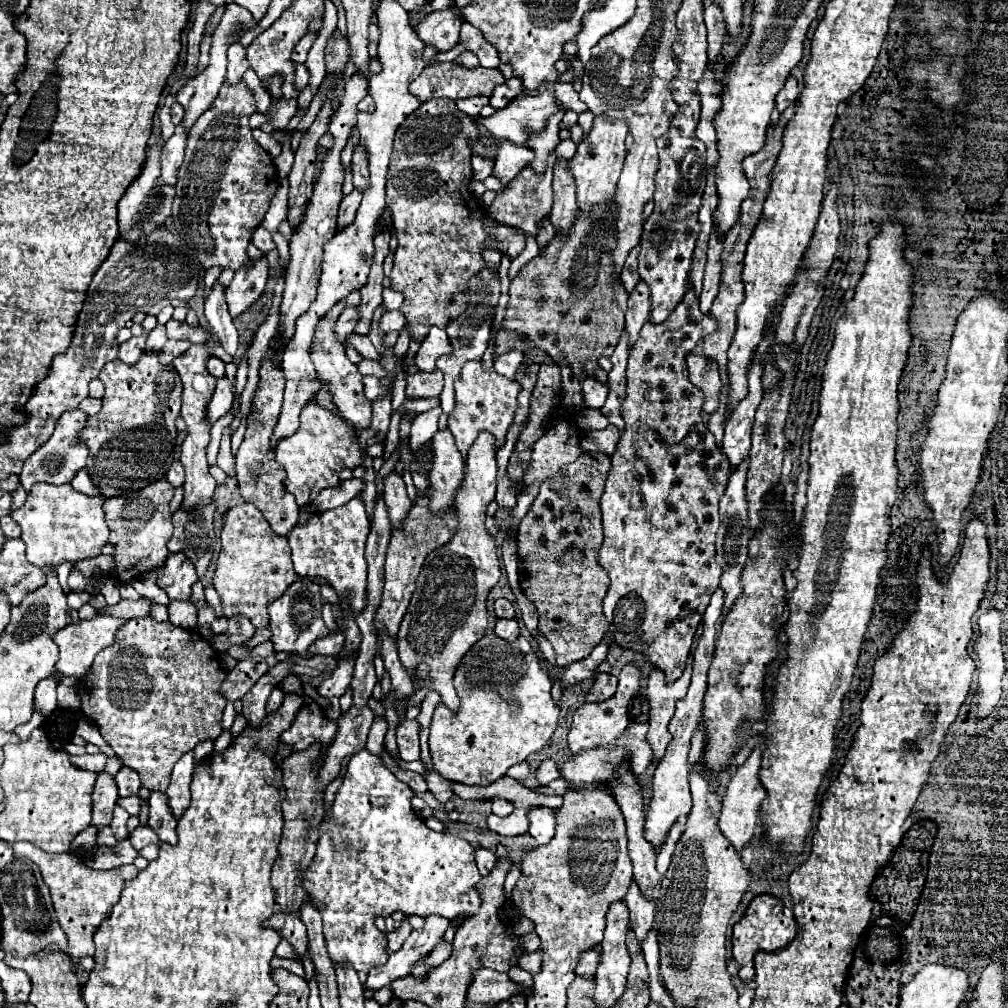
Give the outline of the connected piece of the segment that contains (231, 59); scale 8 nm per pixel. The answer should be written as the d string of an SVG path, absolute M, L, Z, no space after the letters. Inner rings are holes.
M232 44L232 48L228 48L228 76L226 82L228 84L238 84L242 80L242 74L250 68L248 60L246 60L246 50L240 44Z

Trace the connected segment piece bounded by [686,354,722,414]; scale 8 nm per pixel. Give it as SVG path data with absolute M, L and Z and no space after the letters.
M690 354L690 356L686 356L686 364L688 364L688 378L706 396L704 410L708 414L712 414L718 408L718 396L720 396L720 390L722 390L722 380L718 376L716 362L708 360L702 354Z

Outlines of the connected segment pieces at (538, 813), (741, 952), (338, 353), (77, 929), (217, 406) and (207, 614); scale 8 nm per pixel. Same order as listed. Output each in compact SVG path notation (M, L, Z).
M546 806L532 807L528 812L528 820L530 820L528 832L536 838L536 842L548 844L548 840L552 840L552 836L554 836L554 828L556 828L556 812Z
M760 894L752 898L748 904L744 916L734 924L734 936L732 936L732 946L734 946L734 958L742 964L740 968L740 978L744 982L752 982L754 978L754 952L756 950L780 950L786 944L794 940L798 934L798 924L794 918L794 912L784 906L784 902L776 896L770 894Z
M340 300L326 316L320 318L318 322L318 328L316 328L316 338L314 338L314 344L312 344L312 362L316 366L316 372L318 372L318 380L322 386L328 388L330 396L332 396L332 402L336 404L338 412L350 422L354 424L356 430L366 430L370 428L370 420L372 420L372 408L370 408L370 402L366 400L364 396L364 386L362 386L362 374L358 372L358 368L348 360L348 356L344 356L344 344L336 338L336 332L334 332L334 326L336 326L336 320L340 316L340 312L346 308L346 300Z
M26 840L14 842L12 848L14 848L16 858L30 858L40 868L42 880L50 888L50 896L52 896L52 904L54 904L58 922L68 936L68 954L76 960L82 956L94 956L92 936L94 936L96 928L100 926L100 922L104 918L108 918L112 908L118 904L120 892L124 890L126 880L136 878L138 868L134 864L124 864L124 866L118 866L112 870L94 870L94 868L86 866L84 854L80 854L80 852L50 854L50 852L36 848L34 844L30 844Z
M222 376L218 378L218 384L216 384L216 392L208 404L208 418L212 422L216 422L220 416L224 416L230 408L232 408L232 402L234 402L234 392L232 392L234 384L230 382L228 376Z
M210 604L198 608L198 624L212 624L216 618L218 616L216 616L216 612L214 612L214 608Z

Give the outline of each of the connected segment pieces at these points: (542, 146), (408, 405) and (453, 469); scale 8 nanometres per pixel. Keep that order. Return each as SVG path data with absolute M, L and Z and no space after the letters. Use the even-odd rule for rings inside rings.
M558 112L556 116L552 116L552 120L548 120L548 132L544 132L544 136L532 136L532 140L528 140L528 144L526 144L528 148L532 148L536 152L534 162L530 162L530 166L536 172L544 172L548 152L552 152L560 142L558 132L560 132L562 116L564 116L564 112Z
M428 398L428 400L406 400L400 408L400 412L410 412L410 410L416 410L418 414L426 412L435 406L440 405L440 398Z
M448 426L434 434L432 448L434 448L434 466L430 472L430 484L434 488L432 512L440 516L454 500L456 488L460 486L464 460L456 448L456 440Z

